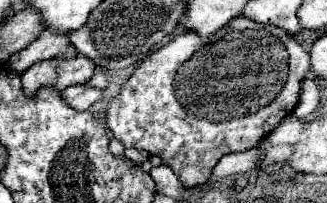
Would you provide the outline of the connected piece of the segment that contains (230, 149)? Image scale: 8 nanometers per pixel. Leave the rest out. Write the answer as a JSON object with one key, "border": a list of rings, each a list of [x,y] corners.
{"border":[[[236,17],[212,37],[182,33],[144,59],[124,83],[118,101],[114,97],[108,103],[106,125],[124,147],[158,155],[186,187],[196,187],[208,181],[220,157],[254,149],[284,117],[294,111],[308,69],[308,53],[284,29]]]}

